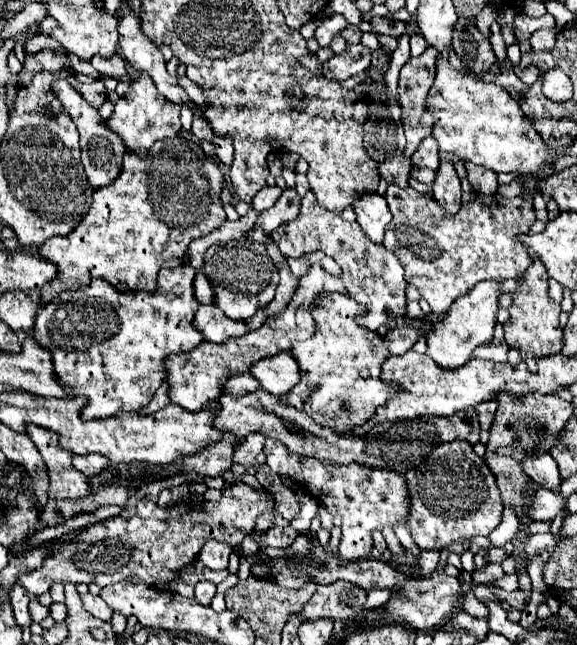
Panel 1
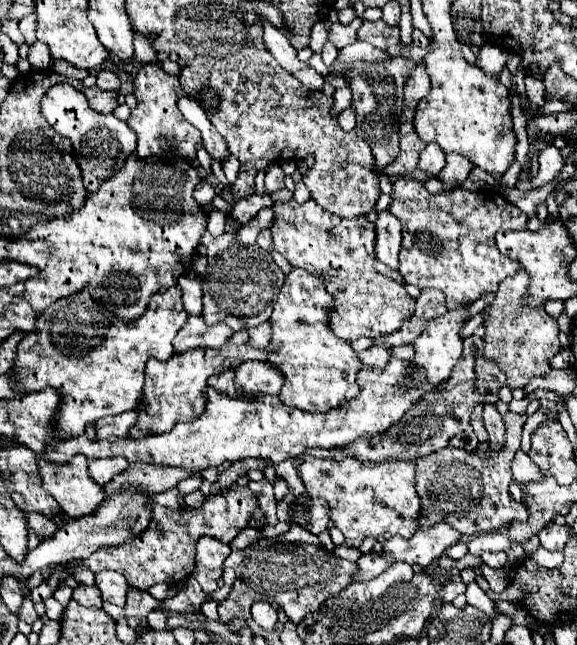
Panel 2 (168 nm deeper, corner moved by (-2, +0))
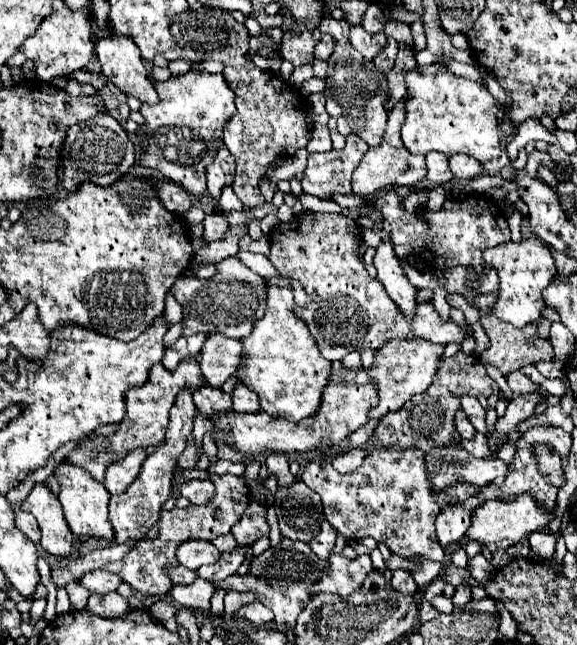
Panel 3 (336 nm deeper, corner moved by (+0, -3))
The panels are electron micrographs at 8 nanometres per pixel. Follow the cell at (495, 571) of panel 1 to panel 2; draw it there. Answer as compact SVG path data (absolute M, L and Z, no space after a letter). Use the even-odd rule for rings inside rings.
M447 582L443 588L441 588L441 600L443 602L453 602L455 596L463 594L467 590L467 584L465 582Z

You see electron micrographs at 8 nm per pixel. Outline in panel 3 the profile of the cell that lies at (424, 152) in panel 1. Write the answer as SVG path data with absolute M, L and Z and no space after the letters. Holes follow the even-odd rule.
M429 153L427 155L427 169L429 169L427 179L435 185L441 185L441 183L453 179L453 173L449 169L449 161L441 153Z

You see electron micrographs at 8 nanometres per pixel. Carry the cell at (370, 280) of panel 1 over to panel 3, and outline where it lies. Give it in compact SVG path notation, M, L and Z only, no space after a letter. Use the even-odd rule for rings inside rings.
M301 213L271 231L269 261L281 277L297 279L307 293L315 293L313 303L295 307L295 315L305 321L321 355L329 361L341 361L351 351L379 349L391 339L423 337L431 343L461 343L473 335L469 323L441 319L431 303L419 303L417 317L407 325L391 297L377 279L371 279L359 259L361 229L353 219L339 213Z

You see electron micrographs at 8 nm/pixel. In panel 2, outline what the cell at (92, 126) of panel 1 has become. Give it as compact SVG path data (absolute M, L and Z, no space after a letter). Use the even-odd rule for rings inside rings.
M55 84L51 86L41 102L41 112L47 118L47 122L63 136L69 136L73 142L73 156L77 158L77 164L81 166L83 172L83 182L87 192L97 192L99 186L109 180L135 152L137 146L137 136L133 130L117 120L113 114L99 114L95 112L85 94L71 84Z

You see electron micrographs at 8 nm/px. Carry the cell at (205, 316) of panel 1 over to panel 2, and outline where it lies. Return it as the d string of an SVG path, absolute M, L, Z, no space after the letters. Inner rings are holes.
M199 314L191 316L189 322L179 330L173 346L177 346L177 352L185 352L189 348L221 348L229 342L231 336L233 330L225 322L209 326L205 322L205 316Z

